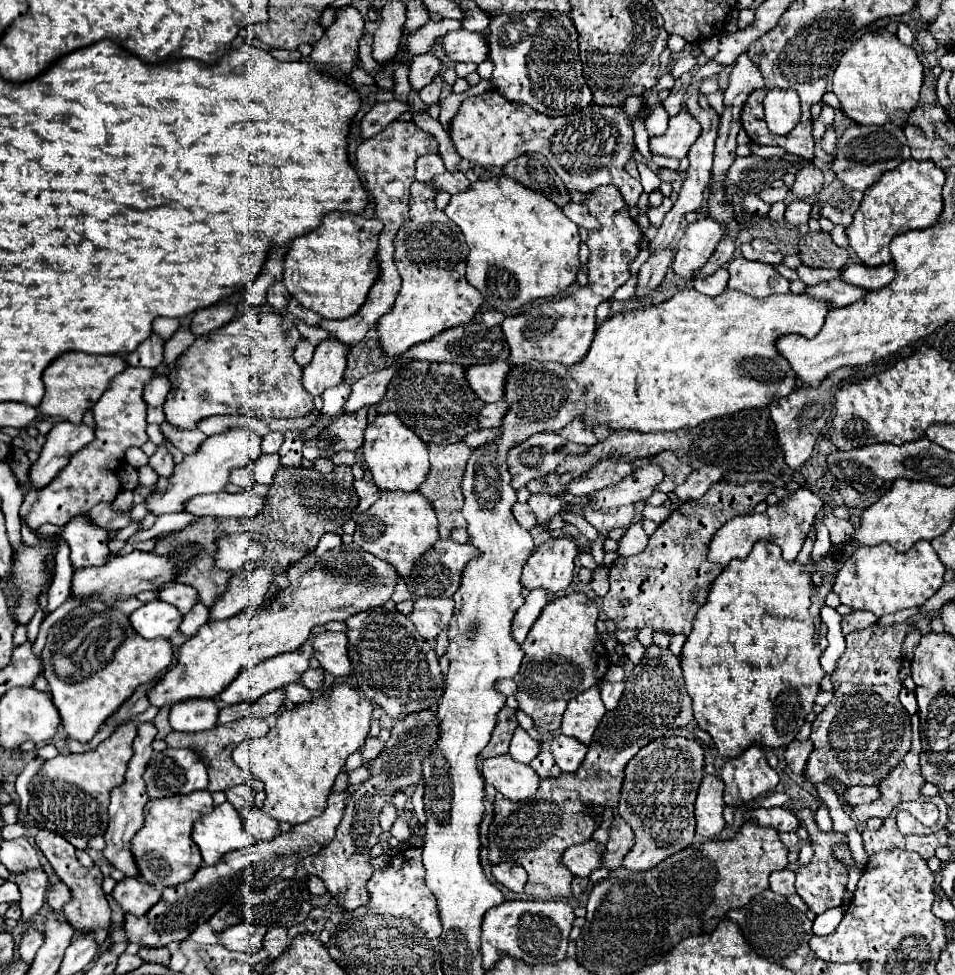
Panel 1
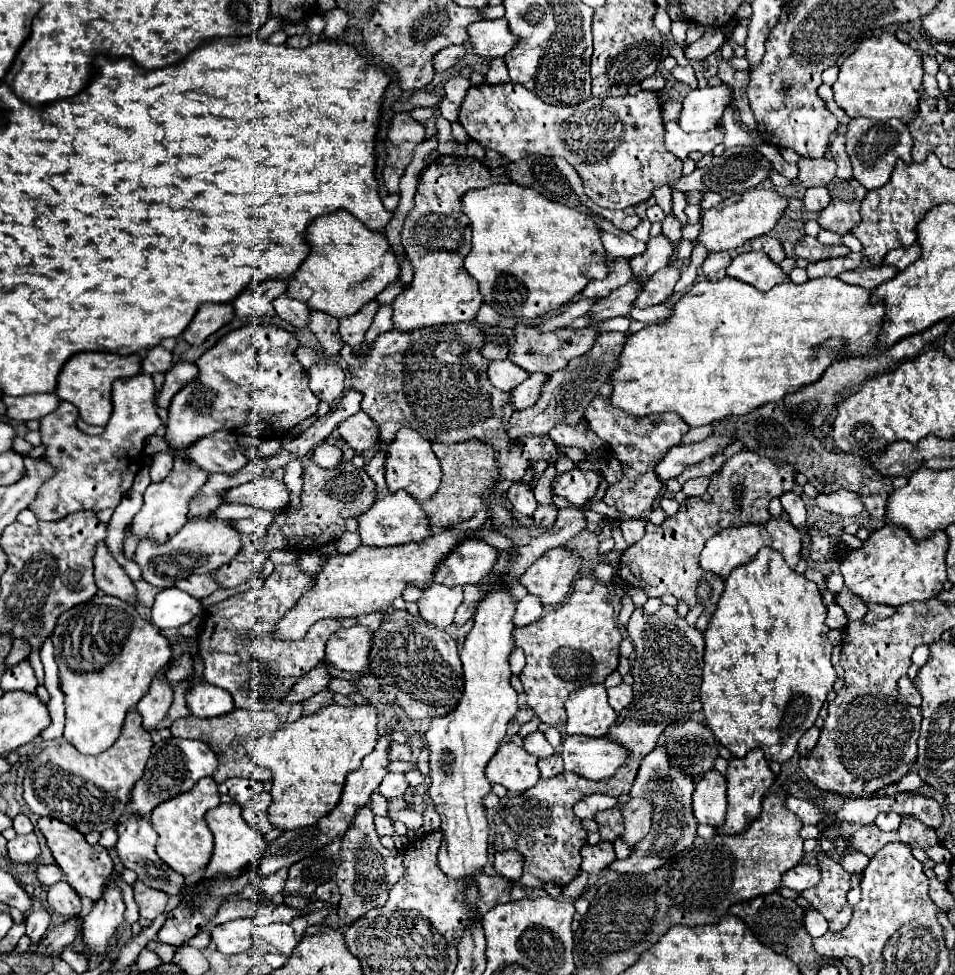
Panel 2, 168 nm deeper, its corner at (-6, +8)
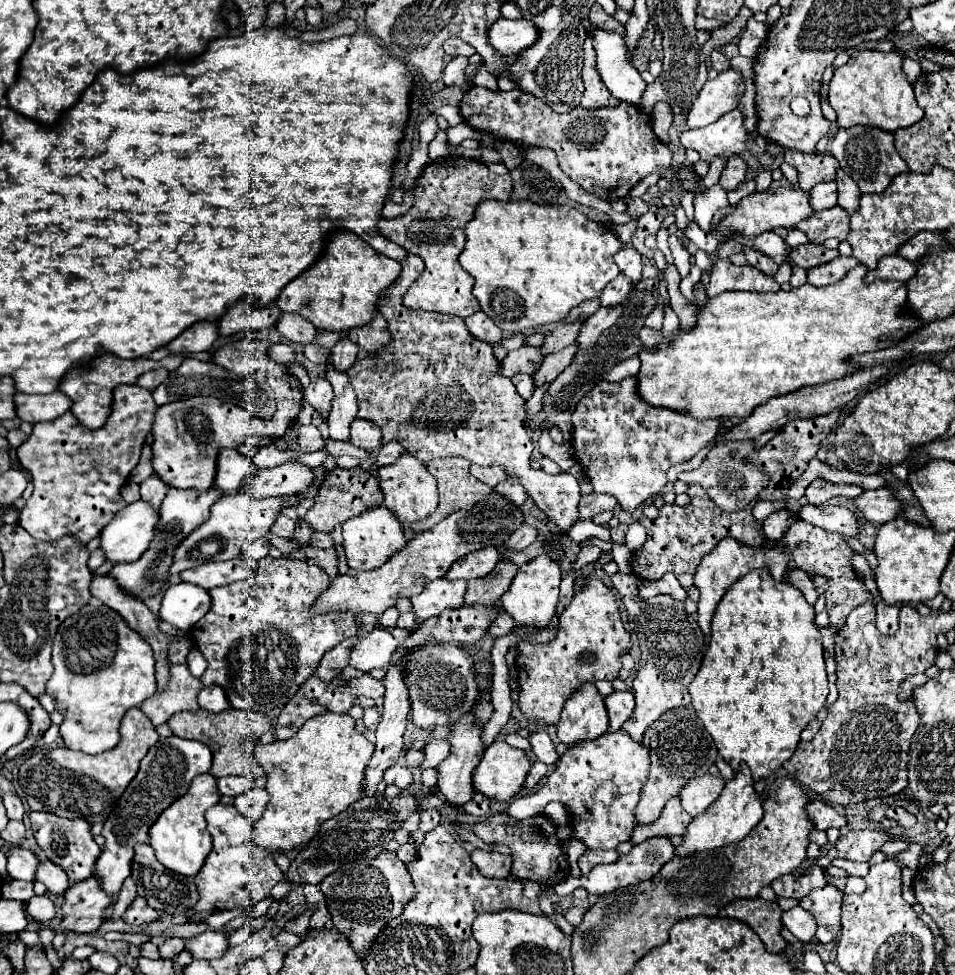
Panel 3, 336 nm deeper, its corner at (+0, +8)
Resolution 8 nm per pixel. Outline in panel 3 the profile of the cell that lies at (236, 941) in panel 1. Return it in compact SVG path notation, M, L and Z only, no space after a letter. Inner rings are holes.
M204 931L192 937L186 945L192 957L198 957L198 959L222 957L228 951L228 947L230 947L230 939L226 933L220 933L220 931Z

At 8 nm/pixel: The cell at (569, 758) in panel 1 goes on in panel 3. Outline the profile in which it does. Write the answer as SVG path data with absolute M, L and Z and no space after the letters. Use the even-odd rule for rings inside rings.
M608 731L598 741L578 741L560 755L546 787L538 793L516 797L510 803L510 817L532 817L542 813L550 801L560 801L572 815L574 837L582 839L588 849L616 849L630 839L636 827L634 807L646 783L648 765L648 747L632 741L626 731Z

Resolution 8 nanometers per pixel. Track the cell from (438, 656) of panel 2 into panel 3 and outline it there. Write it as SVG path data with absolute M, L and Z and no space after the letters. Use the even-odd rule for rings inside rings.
M424 643L420 649L408 655L404 661L408 669L404 671L404 683L410 695L410 717L418 727L450 725L460 715L470 711L478 699L478 687L474 685L472 655L452 643Z

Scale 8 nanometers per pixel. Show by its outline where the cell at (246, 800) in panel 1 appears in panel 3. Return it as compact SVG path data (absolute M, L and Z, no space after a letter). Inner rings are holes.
M222 777L222 779L218 779L220 793L222 795L230 795L230 797L242 795L252 785L254 785L254 779L250 779L250 777Z

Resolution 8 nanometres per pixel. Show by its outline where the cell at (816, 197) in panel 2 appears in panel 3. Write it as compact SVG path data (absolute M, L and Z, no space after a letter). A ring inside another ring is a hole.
M820 183L808 191L810 205L814 211L830 209L836 203L836 183Z

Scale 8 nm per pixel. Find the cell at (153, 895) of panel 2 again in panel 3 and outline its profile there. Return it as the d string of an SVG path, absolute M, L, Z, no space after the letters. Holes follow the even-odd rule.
M136 897L136 899L130 903L130 907L126 909L126 913L124 913L122 919L124 919L128 925L142 925L142 923L148 923L148 921L158 919L158 917L160 917L160 911L152 909L152 907L146 903L144 897Z

